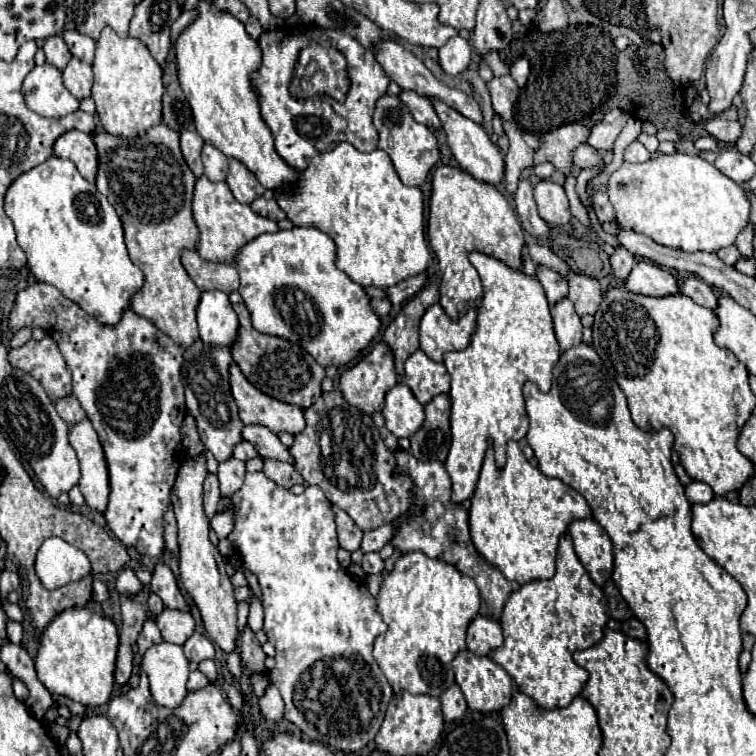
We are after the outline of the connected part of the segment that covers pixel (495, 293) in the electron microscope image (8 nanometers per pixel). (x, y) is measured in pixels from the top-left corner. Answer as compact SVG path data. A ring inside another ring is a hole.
M470 253L468 259L480 275L484 299L478 309L478 327L470 345L464 351L444 355L444 365L452 377L452 447L446 469L452 479L453 503L462 503L474 495L488 449L488 435L494 437L494 457L500 469L506 463L508 439L522 441L526 437L529 419L522 387L526 381L532 381L536 385L546 385L546 391L550 391L552 369L560 357L544 287L522 271L514 271L484 253Z

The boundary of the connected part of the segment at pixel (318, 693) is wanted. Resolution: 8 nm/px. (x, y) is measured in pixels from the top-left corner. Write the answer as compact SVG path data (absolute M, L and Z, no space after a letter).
M262 471L260 473L246 473L246 479L244 479L244 485L240 487L240 491L232 497L226 497L220 501L220 511L226 507L226 505L234 505L234 511L236 511L236 517L234 517L234 529L232 533L228 535L228 541L234 545L234 549L240 553L240 559L242 559L242 565L252 571L258 581L260 581L260 587L262 587L262 605L264 605L264 631L268 635L268 641L274 643L276 647L276 667L272 671L268 671L272 683L278 687L278 691L282 693L282 699L284 699L284 705L286 705L286 711L284 711L284 717L288 721L292 721L294 725L300 727L302 733L306 733L310 739L314 741L320 741L324 745L328 745L330 749L342 749L346 753L350 751L360 751L362 747L366 747L378 733L382 721L384 721L384 713L386 713L386 707L392 699L392 687L388 685L384 673L380 671L376 659L372 657L372 645L374 645L374 639L378 635L382 635L388 627L386 623L380 619L380 613L376 611L376 599L370 595L370 591L356 583L344 569L340 569L340 563L336 559L336 553L340 549L338 545L338 539L336 539L336 523L334 523L334 511L332 511L332 503L326 499L326 495L322 493L320 487L308 487L308 491L304 491L302 495L294 495L290 493L288 489L284 487L278 487L274 485Z

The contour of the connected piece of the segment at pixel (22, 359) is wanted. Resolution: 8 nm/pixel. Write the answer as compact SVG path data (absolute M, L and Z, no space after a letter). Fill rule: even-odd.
M50 335L40 341L30 339L22 347L10 349L8 363L40 381L52 401L68 397L72 393L70 369Z

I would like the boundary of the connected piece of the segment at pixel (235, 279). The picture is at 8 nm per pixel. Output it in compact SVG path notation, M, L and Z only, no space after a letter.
M182 251L182 265L202 291L218 289L224 293L232 293L240 287L240 275L236 267L206 261L196 251Z

